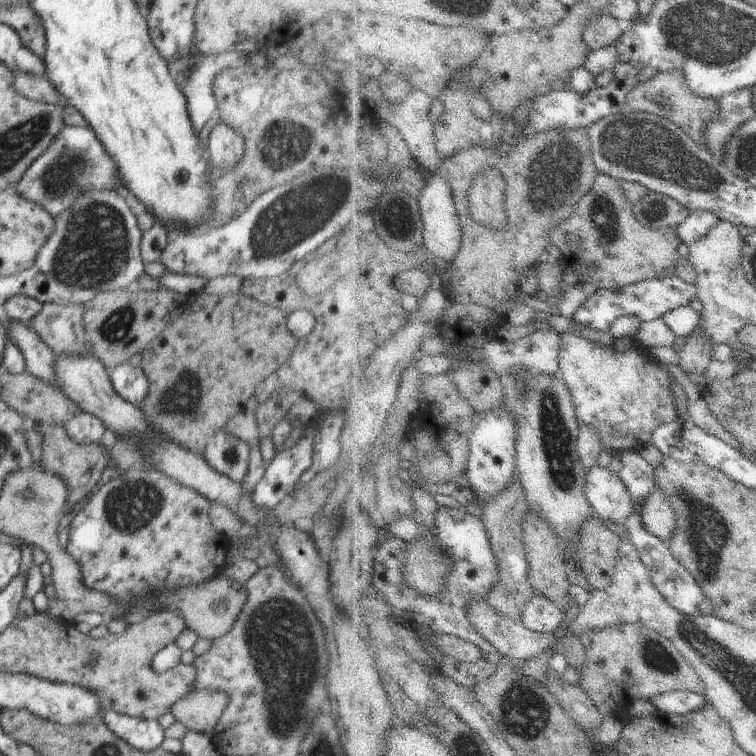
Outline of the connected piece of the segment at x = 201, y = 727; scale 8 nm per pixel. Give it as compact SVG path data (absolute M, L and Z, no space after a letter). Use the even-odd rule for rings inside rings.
M190 692L179 698L172 706L171 713L190 731L216 735L216 723L227 706L227 695L217 692Z

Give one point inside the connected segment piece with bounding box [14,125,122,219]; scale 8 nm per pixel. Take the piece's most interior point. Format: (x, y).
(75, 162)

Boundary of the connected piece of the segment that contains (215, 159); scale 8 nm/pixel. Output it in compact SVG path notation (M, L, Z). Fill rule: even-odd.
M218 120L207 136L211 167L231 170L242 160L245 141L225 121Z

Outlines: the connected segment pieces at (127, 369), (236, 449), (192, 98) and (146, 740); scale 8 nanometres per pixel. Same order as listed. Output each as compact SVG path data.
M124 363L109 370L109 378L115 391L129 403L144 407L150 392L150 380L144 375L142 366Z
M221 430L207 442L203 460L220 474L241 483L248 470L250 445L228 431Z
M197 50L194 52L194 68L179 82L179 87L187 98L188 116L196 132L199 133L206 126L206 122L217 115L212 84L218 72L224 67L242 66L244 62L243 56L233 51L220 54L202 54Z
M107 710L103 715L106 728L142 752L152 752L164 741L164 729L154 719L131 717Z

